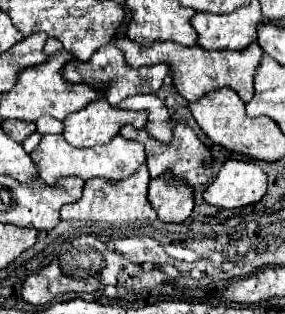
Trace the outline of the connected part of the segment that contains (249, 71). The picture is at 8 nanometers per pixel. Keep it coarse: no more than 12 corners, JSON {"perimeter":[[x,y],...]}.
{"perimeter":[[115,40],[131,66],[167,62],[177,92],[195,102],[231,88],[253,98],[263,58],[243,52],[159,42],[141,50]]}

